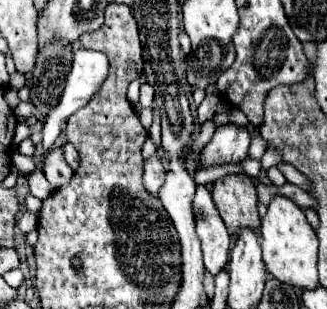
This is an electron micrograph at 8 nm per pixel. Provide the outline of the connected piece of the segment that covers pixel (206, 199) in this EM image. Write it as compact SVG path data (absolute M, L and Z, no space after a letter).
M198 185L194 197L194 211L196 211L196 231L202 241L204 265L212 275L218 275L228 263L230 235L212 201L210 191L204 185Z

